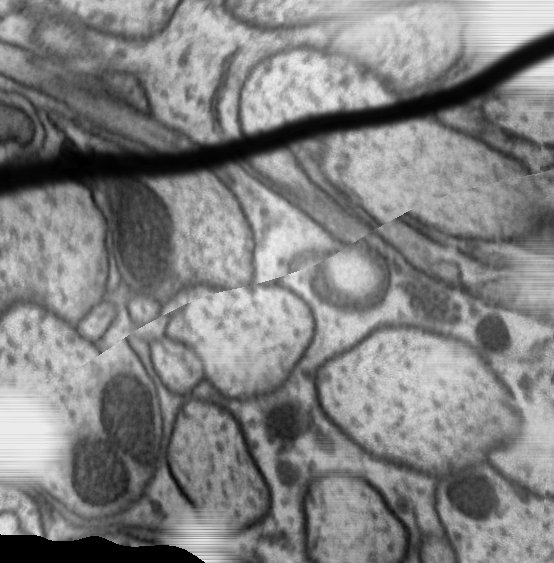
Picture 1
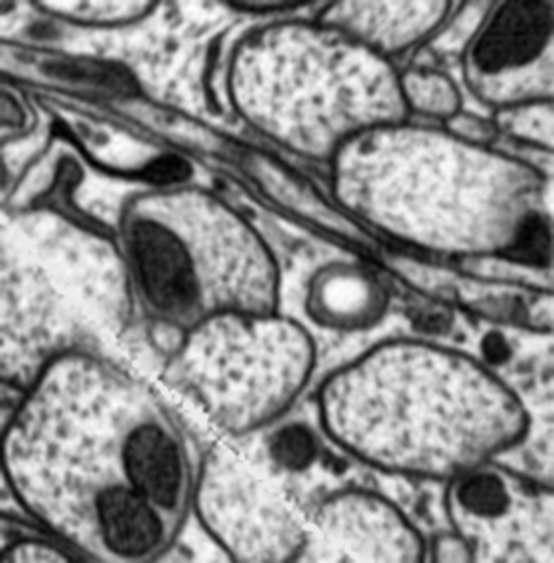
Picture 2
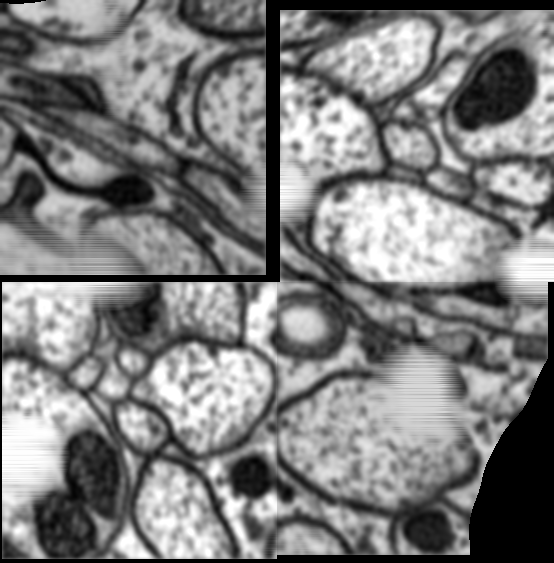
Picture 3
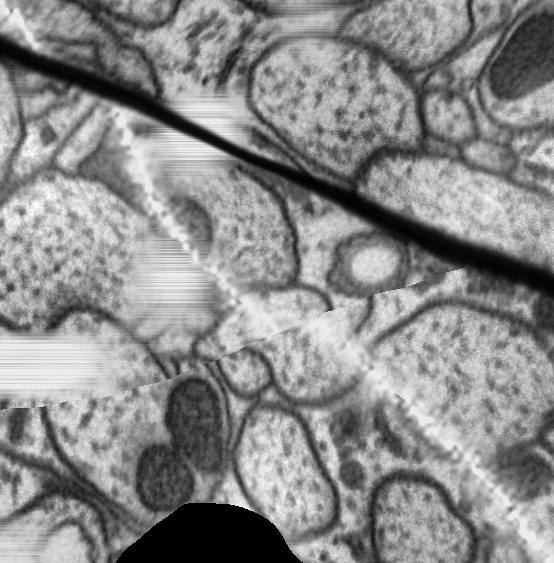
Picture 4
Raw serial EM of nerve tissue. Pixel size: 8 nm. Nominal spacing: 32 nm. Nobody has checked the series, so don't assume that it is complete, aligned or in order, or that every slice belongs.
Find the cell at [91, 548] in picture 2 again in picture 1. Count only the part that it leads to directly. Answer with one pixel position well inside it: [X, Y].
[68, 402]

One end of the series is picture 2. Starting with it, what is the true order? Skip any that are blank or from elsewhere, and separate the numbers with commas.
2, 3, 1, 4

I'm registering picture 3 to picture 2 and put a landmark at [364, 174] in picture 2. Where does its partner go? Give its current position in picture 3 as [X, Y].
[338, 222]

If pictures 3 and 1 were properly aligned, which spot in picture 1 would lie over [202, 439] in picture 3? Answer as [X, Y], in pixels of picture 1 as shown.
[236, 378]

